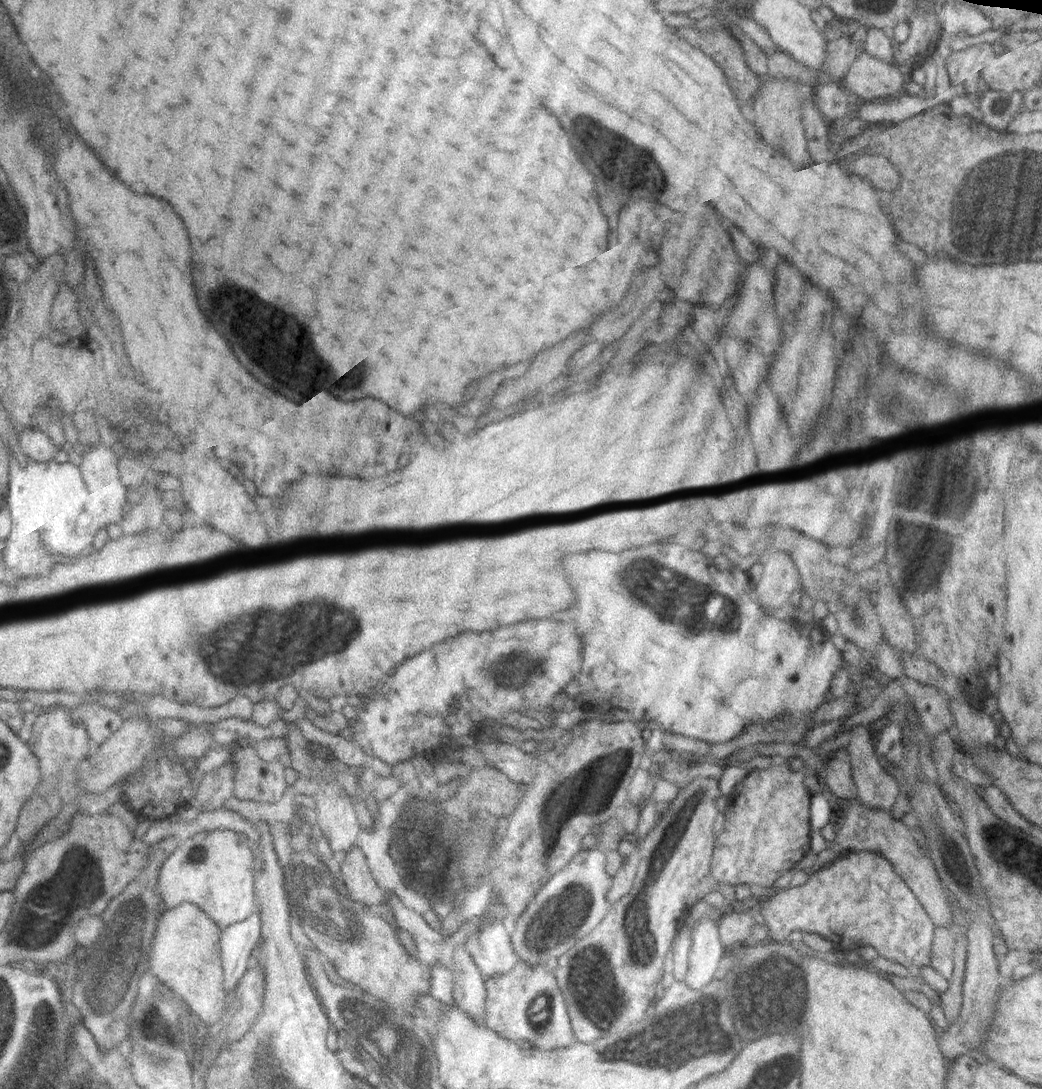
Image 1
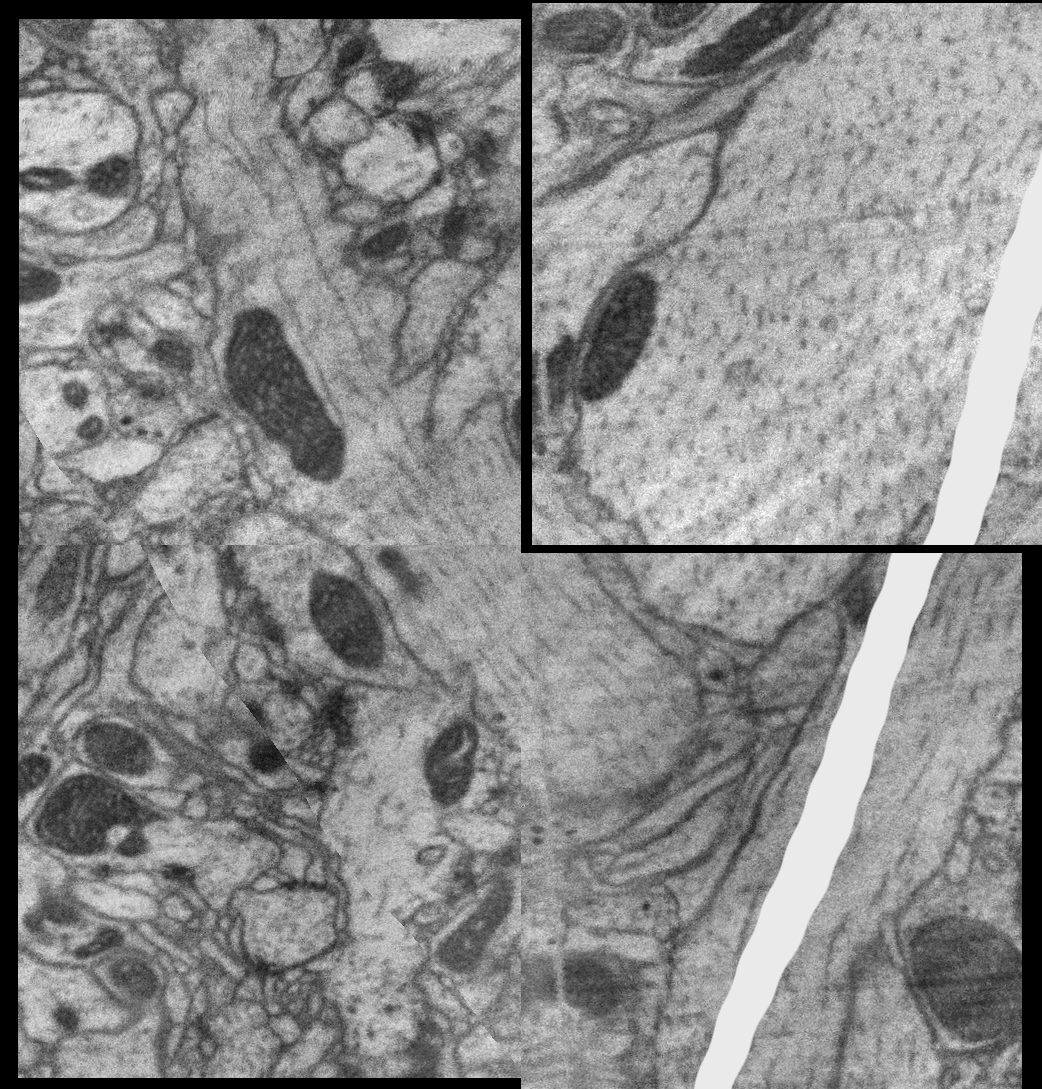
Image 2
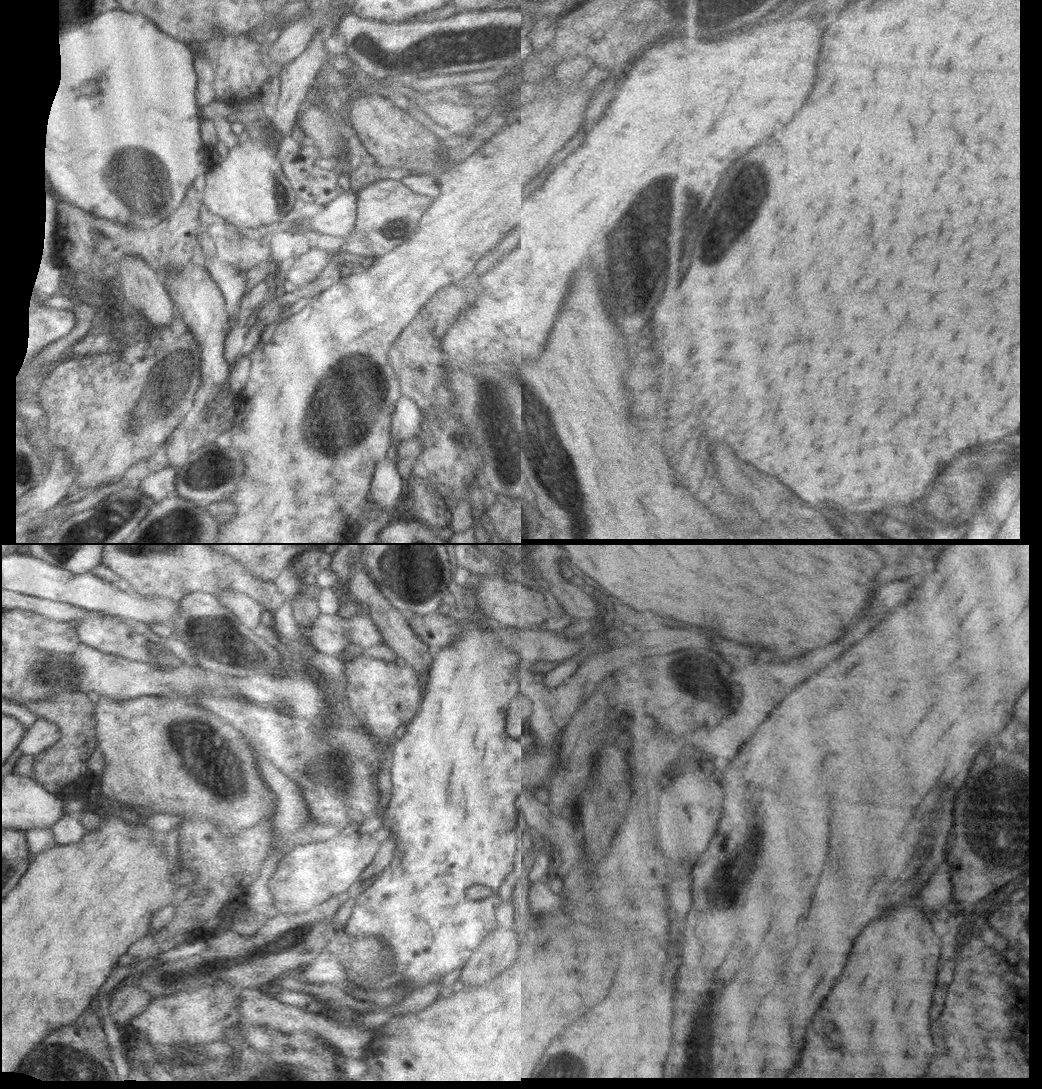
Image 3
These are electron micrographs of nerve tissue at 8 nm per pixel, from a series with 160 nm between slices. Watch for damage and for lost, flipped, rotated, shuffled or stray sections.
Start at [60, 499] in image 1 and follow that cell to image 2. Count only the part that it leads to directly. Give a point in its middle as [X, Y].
[394, 164]

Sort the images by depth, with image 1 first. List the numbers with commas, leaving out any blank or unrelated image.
1, 2, 3

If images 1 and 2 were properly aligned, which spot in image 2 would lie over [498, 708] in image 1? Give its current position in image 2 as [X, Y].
[299, 607]

